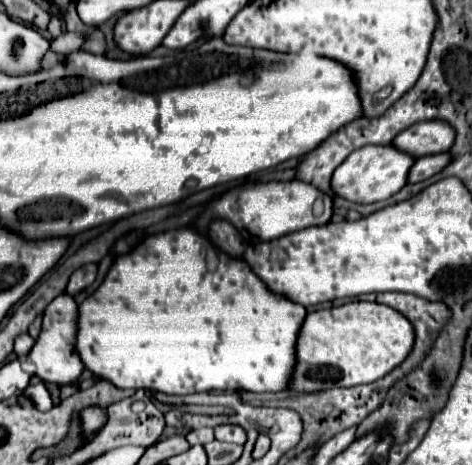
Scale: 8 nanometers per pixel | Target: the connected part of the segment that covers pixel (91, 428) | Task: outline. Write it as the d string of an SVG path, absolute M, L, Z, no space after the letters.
M87 406L87 410L81 410L81 436L83 444L95 436L103 426L107 424L107 408L99 406Z

